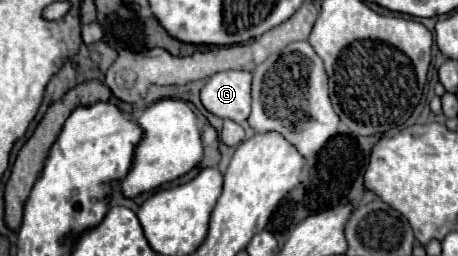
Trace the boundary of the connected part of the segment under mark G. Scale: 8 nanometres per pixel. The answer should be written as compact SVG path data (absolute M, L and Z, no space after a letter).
M248 71L216 73L202 87L200 101L212 115L242 123L250 113L250 81Z

